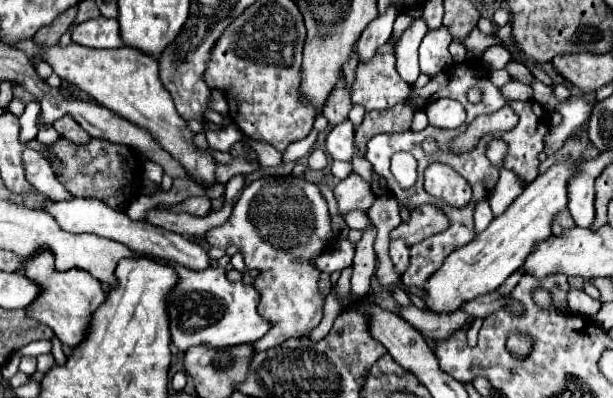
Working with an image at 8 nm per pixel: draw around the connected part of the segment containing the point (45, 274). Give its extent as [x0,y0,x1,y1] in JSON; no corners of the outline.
[26,251,106,349]

